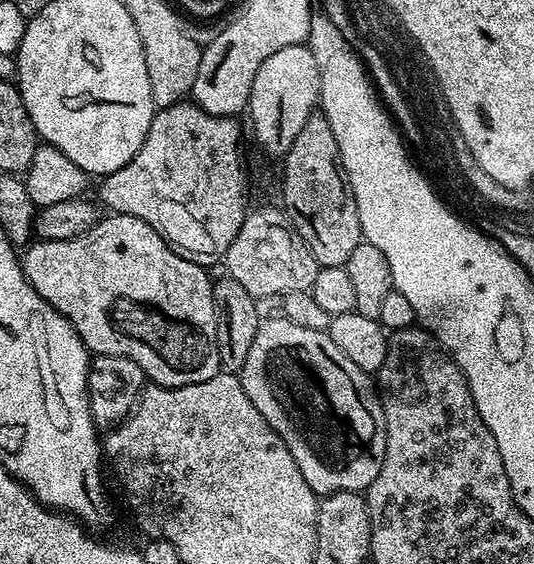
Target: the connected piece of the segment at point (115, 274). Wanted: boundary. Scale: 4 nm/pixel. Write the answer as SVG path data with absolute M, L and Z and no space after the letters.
M111 213L77 239L32 240L21 253L28 283L74 327L88 354L124 357L141 367L144 378L170 389L201 383L220 372L213 277L202 265L176 253L149 223L133 215Z

